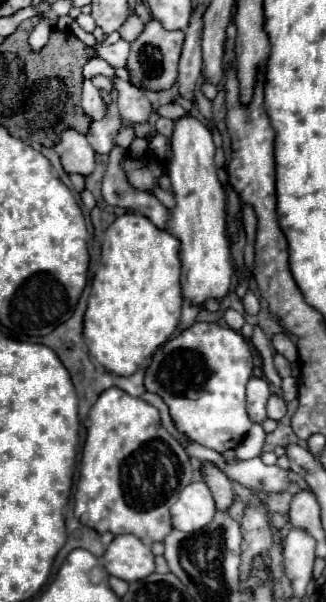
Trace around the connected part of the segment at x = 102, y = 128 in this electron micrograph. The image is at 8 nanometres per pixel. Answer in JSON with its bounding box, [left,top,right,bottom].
[87,102,121,154]

